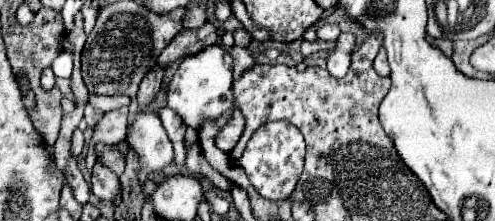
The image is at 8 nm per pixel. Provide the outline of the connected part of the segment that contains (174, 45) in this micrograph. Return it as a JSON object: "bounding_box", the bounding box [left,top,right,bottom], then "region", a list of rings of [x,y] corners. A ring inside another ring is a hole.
{"bounding_box":[158,23,220,65],"region":[[[204,23],[198,29],[180,29],[180,33],[170,41],[170,45],[162,51],[158,63],[170,65],[172,61],[198,53],[208,45],[220,45],[218,29],[212,23]]]}

